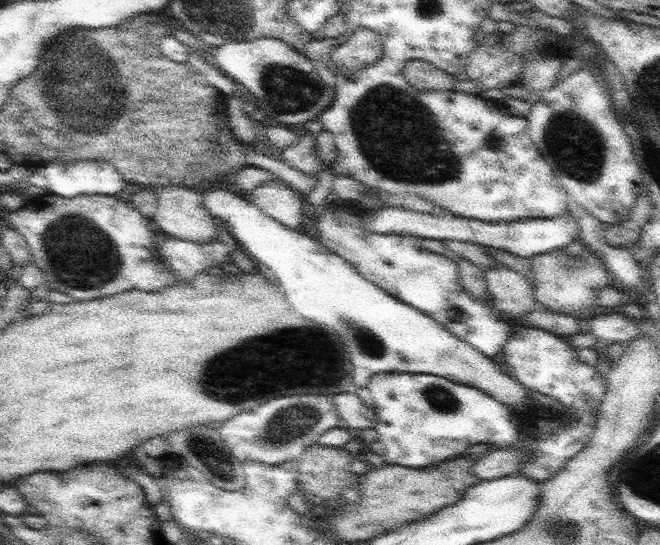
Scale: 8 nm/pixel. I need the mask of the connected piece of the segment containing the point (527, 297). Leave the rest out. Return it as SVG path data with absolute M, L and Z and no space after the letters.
M502 265L484 274L489 295L497 312L518 320L539 307L534 294L535 286L526 276Z

